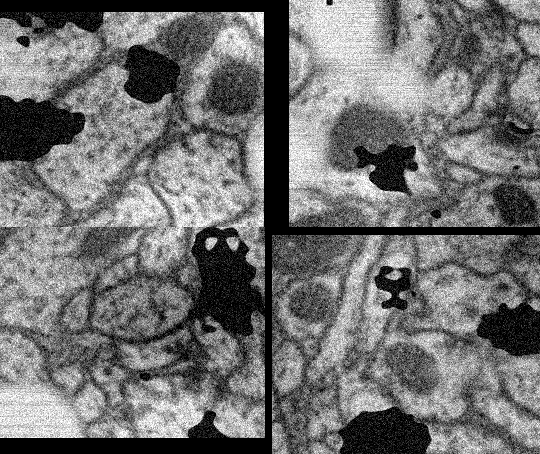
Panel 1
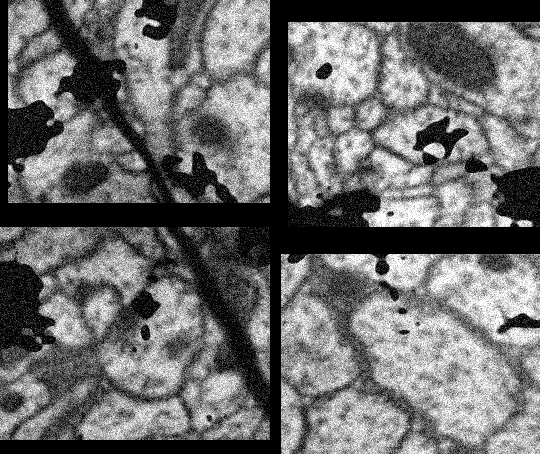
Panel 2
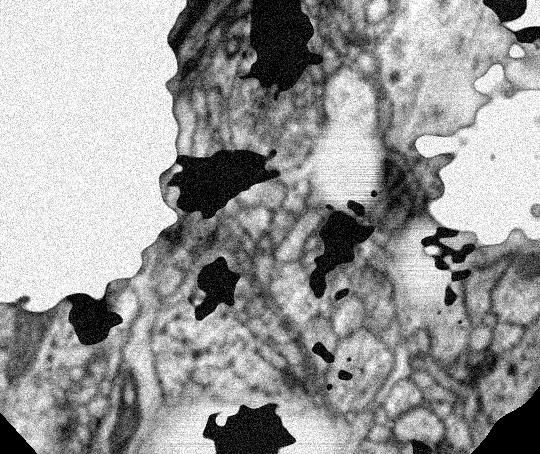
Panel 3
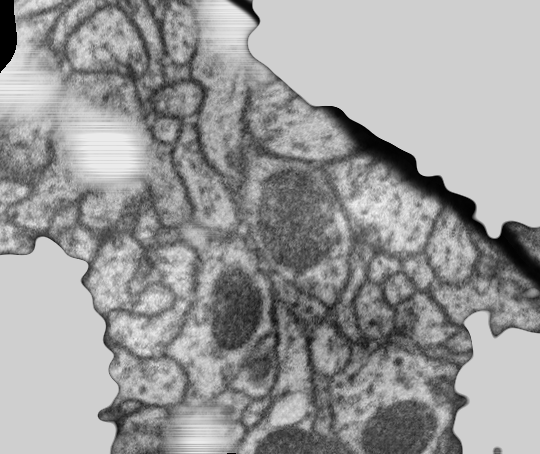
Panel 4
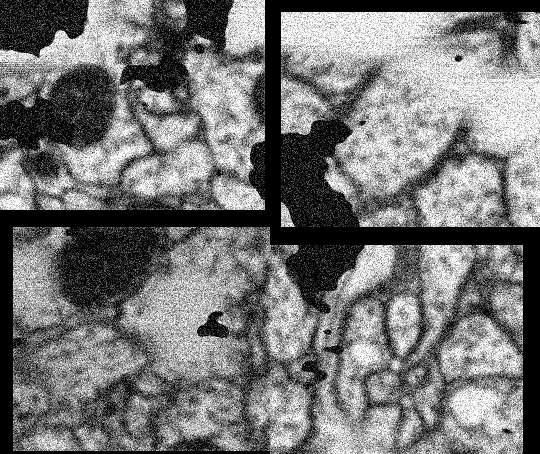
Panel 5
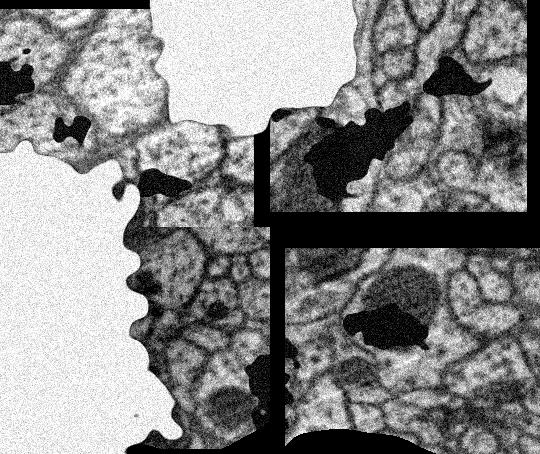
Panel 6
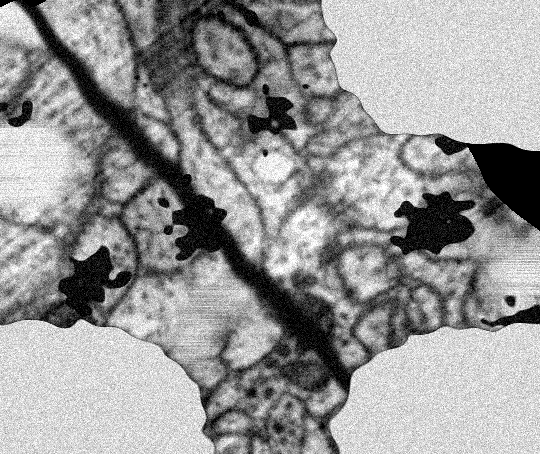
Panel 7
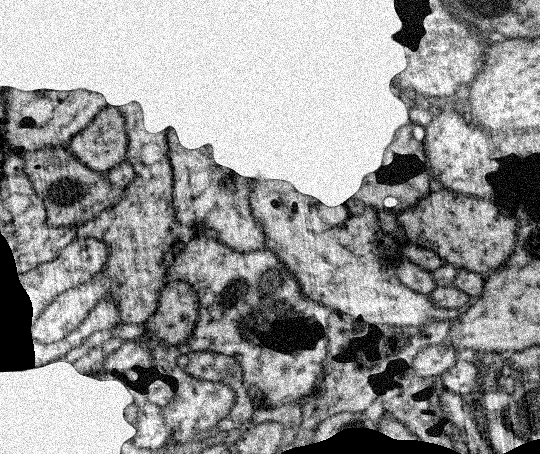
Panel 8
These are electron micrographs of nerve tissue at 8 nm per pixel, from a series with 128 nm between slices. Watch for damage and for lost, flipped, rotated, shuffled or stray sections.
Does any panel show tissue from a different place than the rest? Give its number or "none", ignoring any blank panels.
3

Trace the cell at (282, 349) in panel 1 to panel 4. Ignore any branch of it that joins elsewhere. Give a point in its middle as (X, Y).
(330, 355)

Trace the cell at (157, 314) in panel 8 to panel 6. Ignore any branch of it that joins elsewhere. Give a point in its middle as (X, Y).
(490, 320)

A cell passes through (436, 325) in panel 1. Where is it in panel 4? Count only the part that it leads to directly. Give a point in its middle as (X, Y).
(99, 211)

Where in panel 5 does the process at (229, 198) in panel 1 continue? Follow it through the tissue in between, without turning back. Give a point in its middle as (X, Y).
(467, 199)

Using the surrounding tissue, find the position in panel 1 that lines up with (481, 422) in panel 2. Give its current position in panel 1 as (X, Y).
(69, 182)

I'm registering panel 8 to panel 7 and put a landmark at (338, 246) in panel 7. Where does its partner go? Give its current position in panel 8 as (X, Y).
(185, 286)

